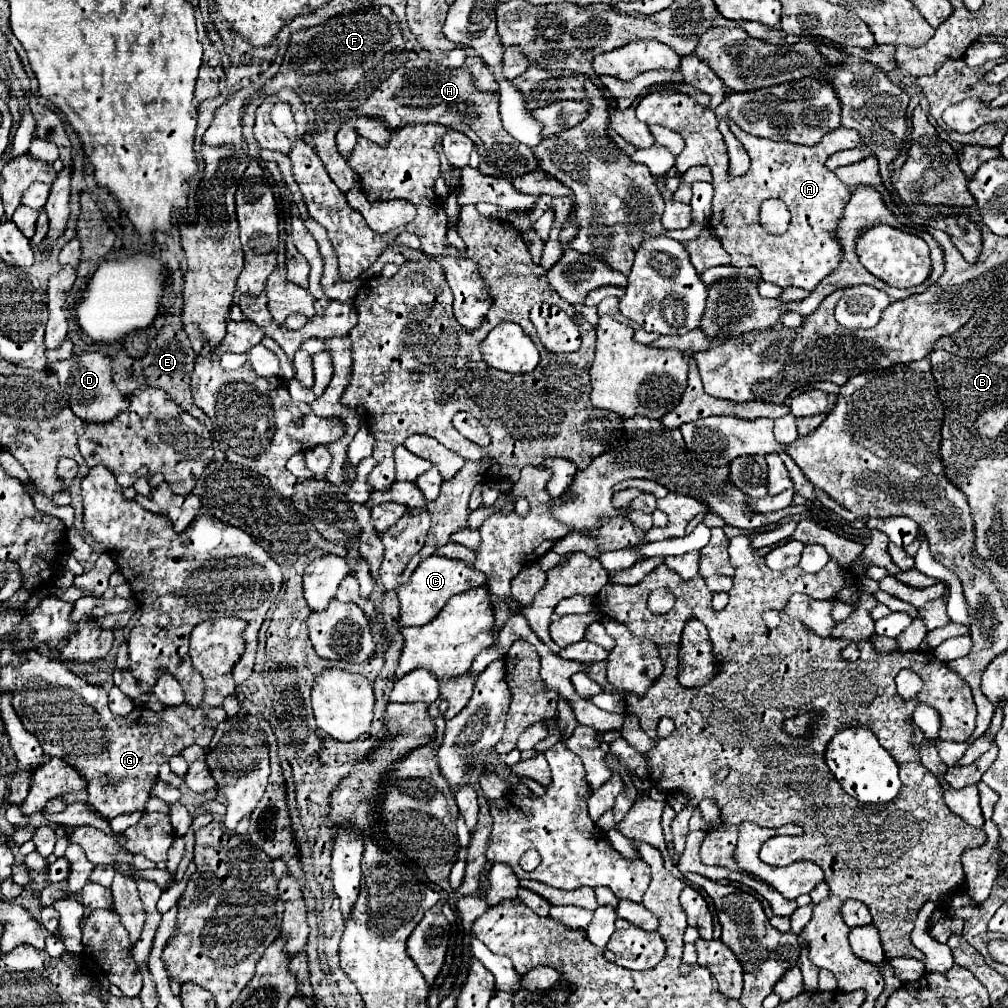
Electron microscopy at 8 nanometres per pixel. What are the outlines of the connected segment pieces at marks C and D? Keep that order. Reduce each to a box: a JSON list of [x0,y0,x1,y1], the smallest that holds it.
[[398,555,486,627],[50,351,130,423]]

